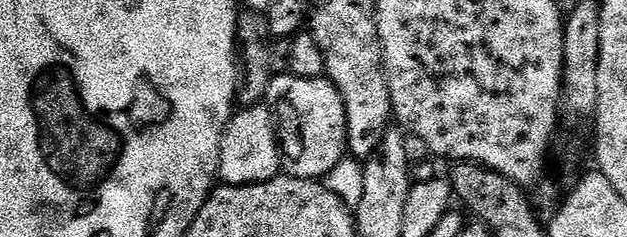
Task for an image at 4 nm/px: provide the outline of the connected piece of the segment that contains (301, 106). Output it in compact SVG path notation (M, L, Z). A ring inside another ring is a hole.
M274 75L265 100L278 130L280 165L289 176L324 179L347 156L346 108L338 88L325 76L300 79L293 75Z

